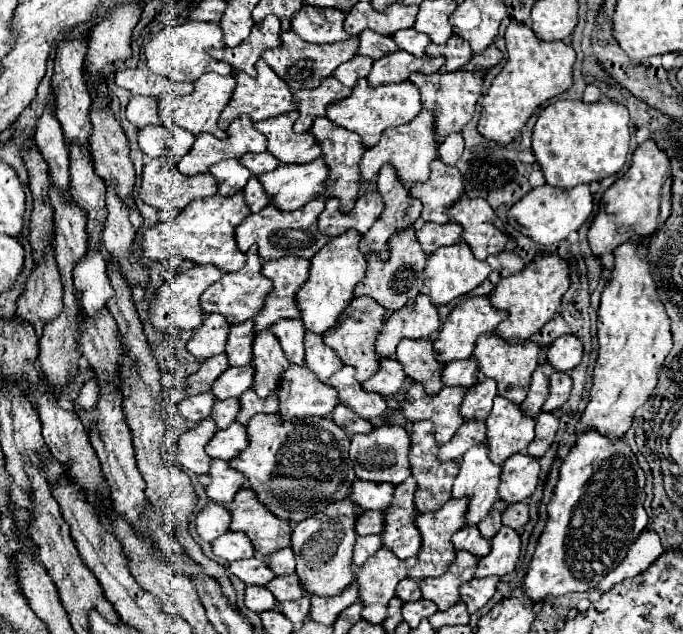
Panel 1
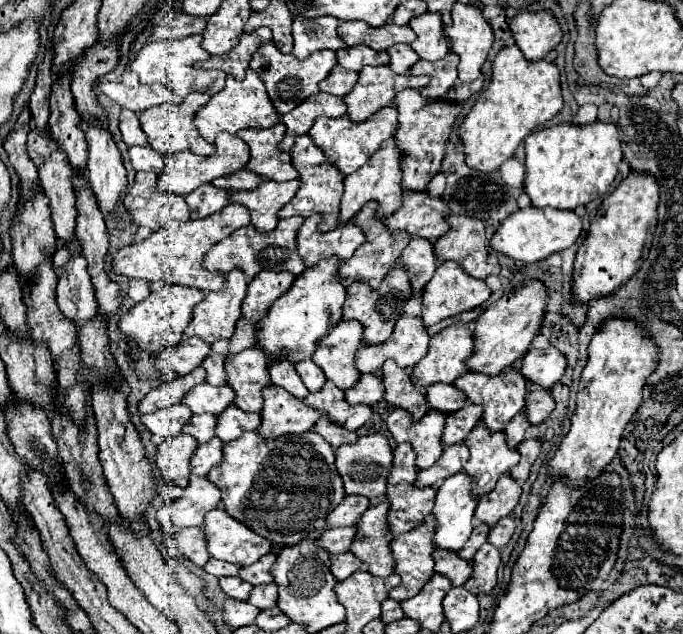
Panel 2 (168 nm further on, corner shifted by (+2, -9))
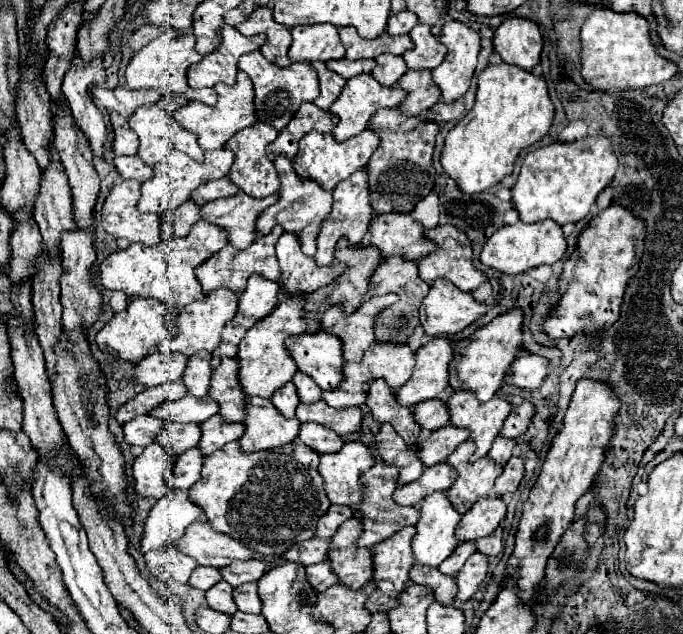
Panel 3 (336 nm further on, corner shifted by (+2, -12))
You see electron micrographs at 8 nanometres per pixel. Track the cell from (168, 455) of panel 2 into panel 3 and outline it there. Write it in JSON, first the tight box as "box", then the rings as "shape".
{"box":[133,444,173,498],"shape":[[[149,444],[133,464],[135,490],[147,498],[161,498],[169,492],[165,488],[165,472],[169,472],[173,460],[161,444]]]}

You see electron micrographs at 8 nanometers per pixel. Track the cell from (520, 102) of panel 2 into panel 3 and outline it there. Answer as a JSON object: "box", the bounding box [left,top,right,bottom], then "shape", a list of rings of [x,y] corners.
{"box":[441,64,555,194],"shape":[[[489,64],[479,74],[477,102],[447,134],[441,152],[443,170],[465,194],[483,192],[513,172],[513,162],[523,148],[539,142],[551,128],[555,106],[543,76],[535,76],[513,64]]]}

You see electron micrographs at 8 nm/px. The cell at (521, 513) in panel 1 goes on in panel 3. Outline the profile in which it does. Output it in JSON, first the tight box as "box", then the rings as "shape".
{"box":[475,530,503,556],"shape":[[[495,530],[493,534],[481,538],[481,540],[475,540],[477,544],[477,550],[487,554],[487,556],[497,556],[501,550],[503,550],[503,530]]]}

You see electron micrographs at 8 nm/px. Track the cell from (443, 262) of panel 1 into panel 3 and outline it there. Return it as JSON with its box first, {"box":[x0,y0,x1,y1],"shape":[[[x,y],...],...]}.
{"box":[419,280,485,334],"shape":[[[435,280],[423,298],[419,318],[425,334],[457,334],[485,314],[485,302],[477,302],[471,292],[461,292],[449,280]]]}

